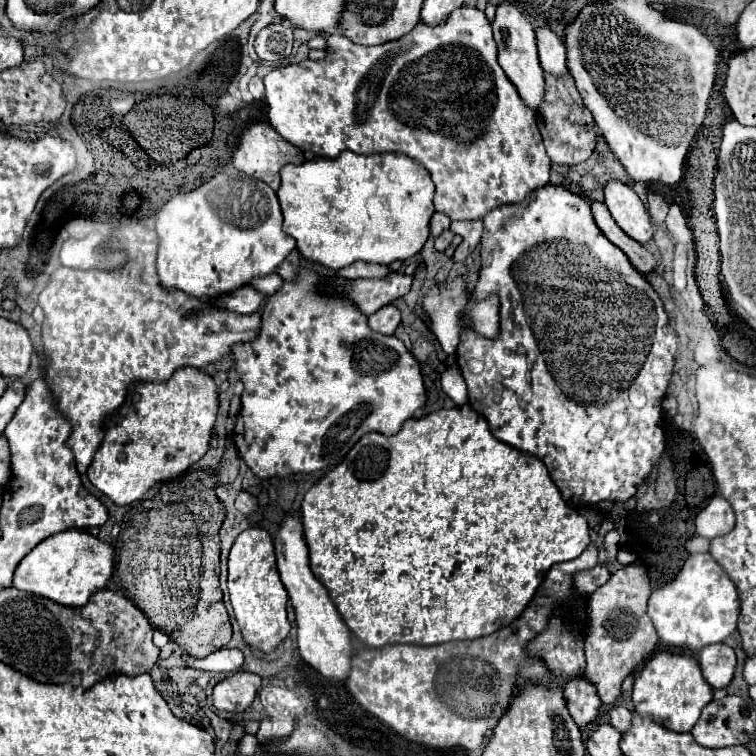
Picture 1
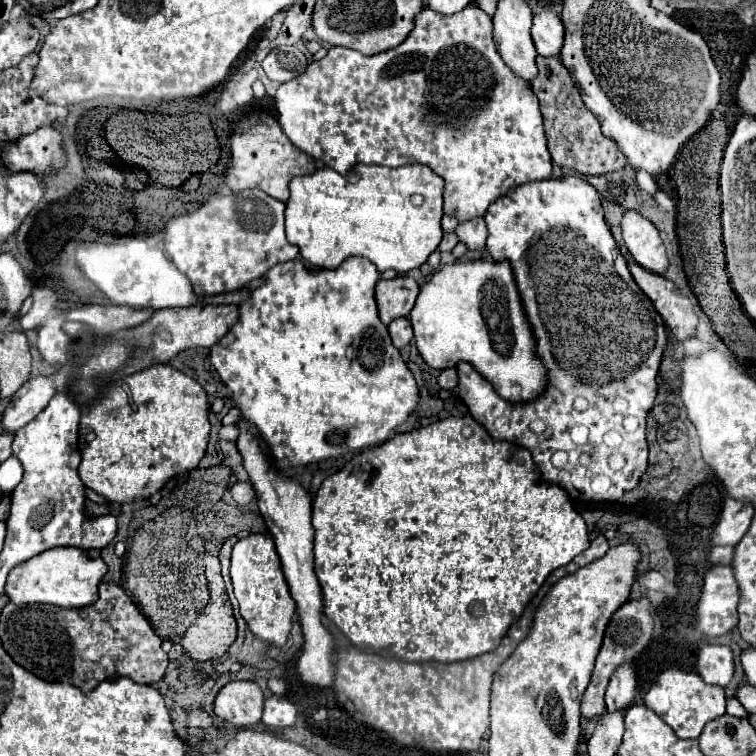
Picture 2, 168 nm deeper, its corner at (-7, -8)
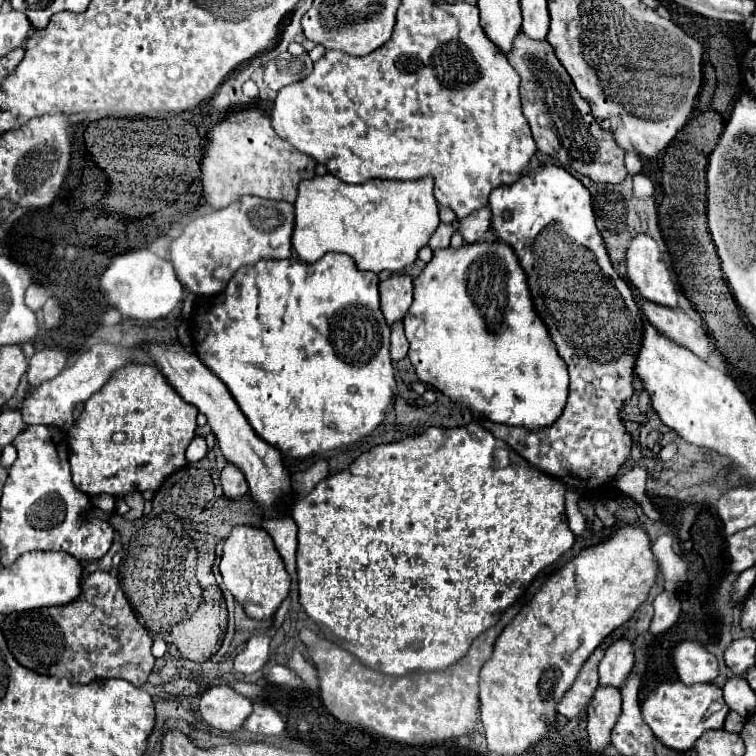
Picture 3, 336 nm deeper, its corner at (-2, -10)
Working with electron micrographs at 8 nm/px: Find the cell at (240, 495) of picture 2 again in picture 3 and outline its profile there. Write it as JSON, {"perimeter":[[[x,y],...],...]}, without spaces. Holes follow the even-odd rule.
{"perimeter":[[[227,464],[221,470],[221,484],[223,484],[223,492],[227,498],[239,498],[239,496],[247,494],[247,490],[249,490],[243,472],[235,464]]]}

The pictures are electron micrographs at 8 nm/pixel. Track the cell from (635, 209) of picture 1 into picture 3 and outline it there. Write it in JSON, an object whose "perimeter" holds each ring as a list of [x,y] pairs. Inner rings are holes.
{"perimeter":[[[639,234],[633,238],[627,252],[627,272],[631,276],[631,284],[645,300],[667,308],[679,306],[677,290],[667,266],[663,264],[657,242],[651,236]]]}

